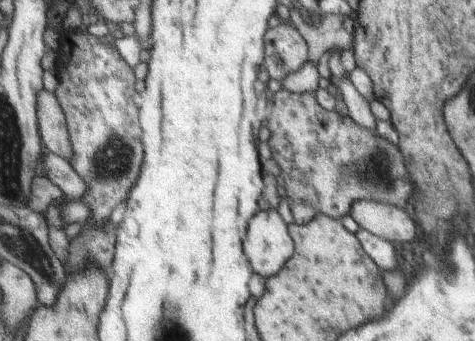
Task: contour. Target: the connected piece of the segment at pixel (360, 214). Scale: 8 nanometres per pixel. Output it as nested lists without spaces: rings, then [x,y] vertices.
[[[357,200],[348,215],[369,233],[385,241],[411,241],[413,223],[403,209],[375,200]]]

